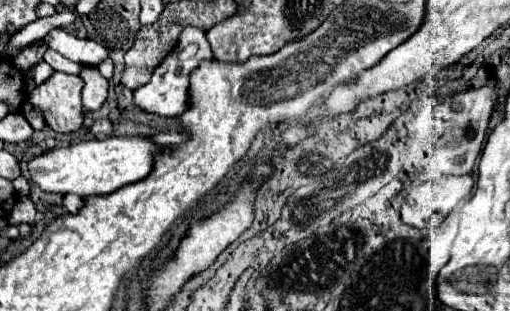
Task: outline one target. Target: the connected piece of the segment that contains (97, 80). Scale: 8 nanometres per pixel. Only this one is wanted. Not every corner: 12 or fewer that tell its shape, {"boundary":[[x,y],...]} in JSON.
{"boundary":[[83,66],[85,110],[99,110],[109,82],[93,66]]}

